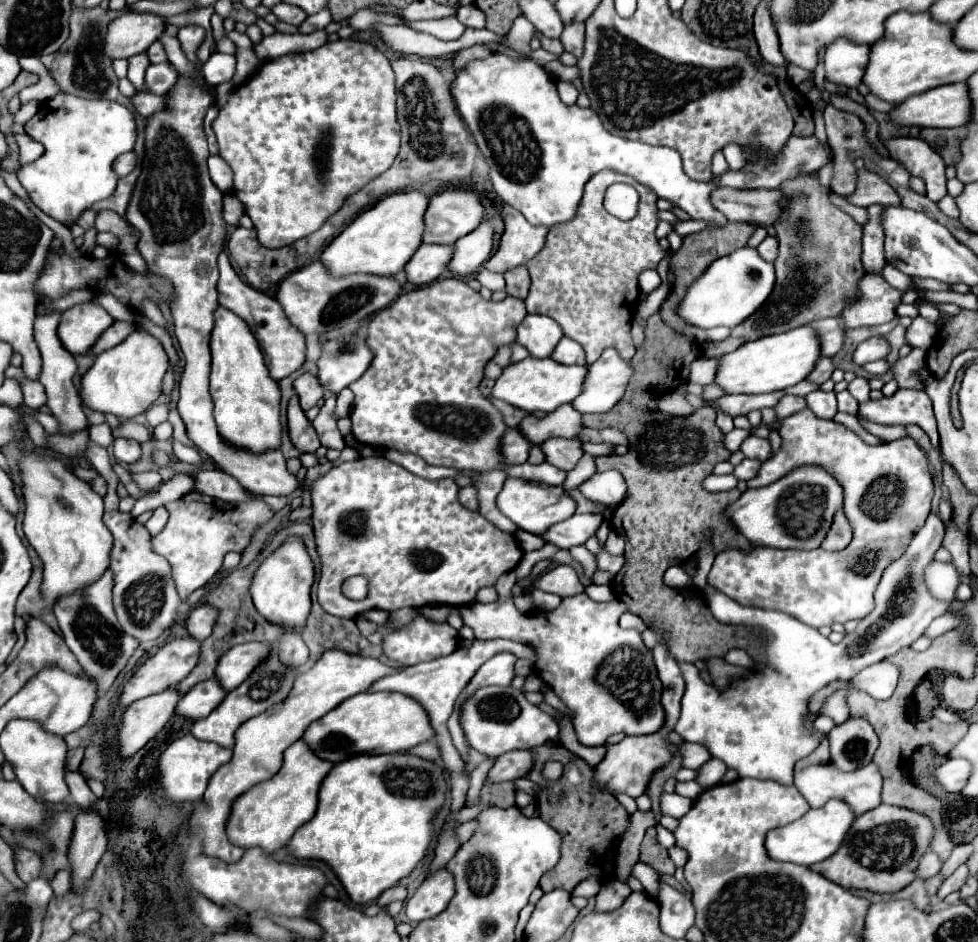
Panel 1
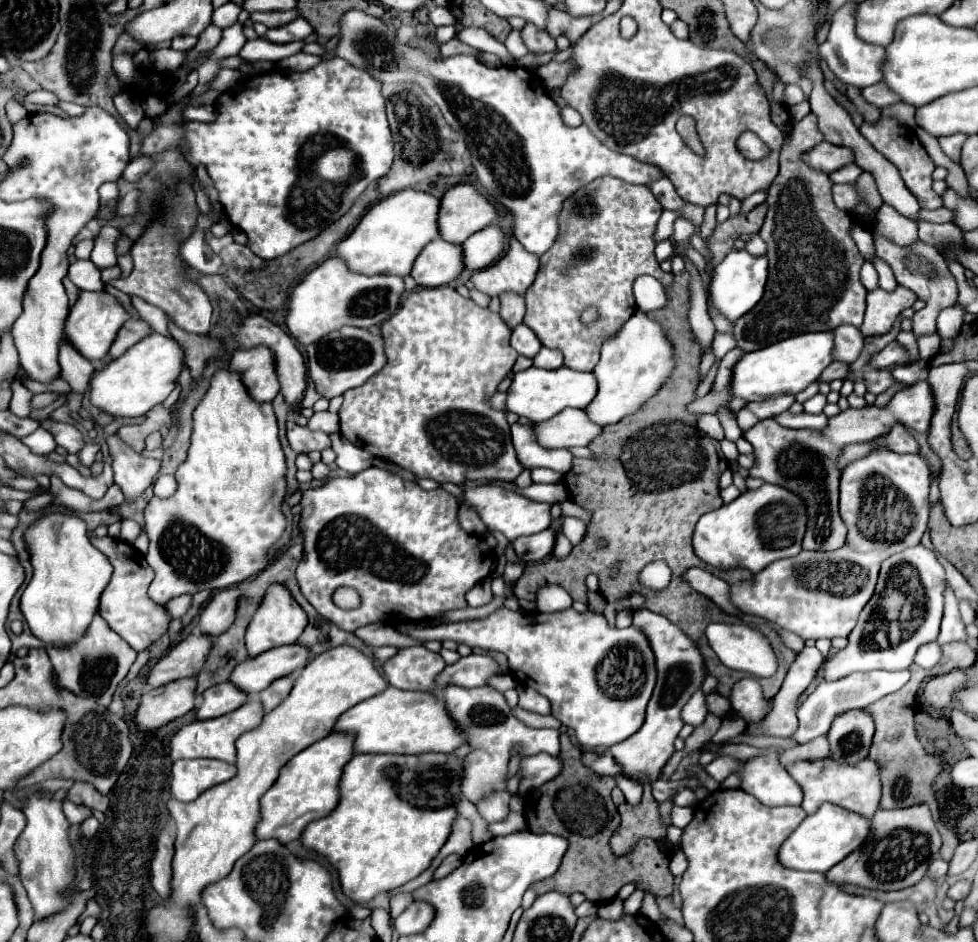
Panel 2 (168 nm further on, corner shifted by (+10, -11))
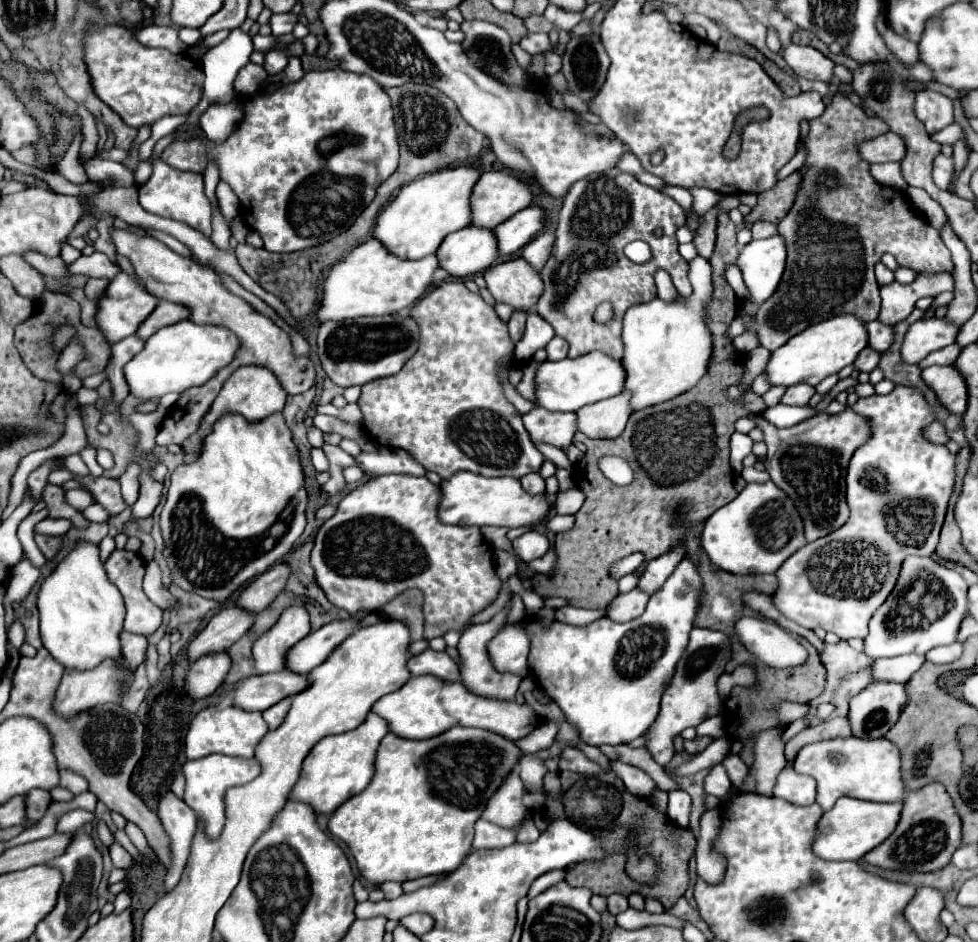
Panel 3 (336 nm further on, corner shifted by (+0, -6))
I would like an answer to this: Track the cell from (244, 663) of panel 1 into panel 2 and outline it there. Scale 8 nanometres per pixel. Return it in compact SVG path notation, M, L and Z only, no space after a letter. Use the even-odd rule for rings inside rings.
M299 643L283 645L261 653L255 659L247 659L237 665L231 673L231 683L241 687L245 693L253 695L269 687L273 679L281 679L285 675L293 675L303 669L311 661L309 649Z

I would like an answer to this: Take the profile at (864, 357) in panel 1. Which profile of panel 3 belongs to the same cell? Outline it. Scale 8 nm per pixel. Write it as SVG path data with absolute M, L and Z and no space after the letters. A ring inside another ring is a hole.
M925 318L911 324L901 346L901 360L919 364L927 354L941 350L955 342L959 328L943 318Z

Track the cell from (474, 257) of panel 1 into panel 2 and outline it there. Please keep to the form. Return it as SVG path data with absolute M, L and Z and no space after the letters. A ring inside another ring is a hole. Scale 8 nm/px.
M489 225L463 243L465 267L479 271L495 263L505 249L505 233L499 225Z

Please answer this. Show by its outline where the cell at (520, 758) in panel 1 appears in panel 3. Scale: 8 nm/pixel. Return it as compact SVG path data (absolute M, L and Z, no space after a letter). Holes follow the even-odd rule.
M563 748L561 752L561 760L559 760L559 772L569 770L569 772L577 772L577 774L599 774L601 768L591 762L585 754L581 754L581 750L577 748Z

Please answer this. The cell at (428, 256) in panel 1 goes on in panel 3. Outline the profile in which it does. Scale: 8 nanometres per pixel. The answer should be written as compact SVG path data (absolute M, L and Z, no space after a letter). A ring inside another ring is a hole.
M463 228L449 234L435 252L439 268L449 276L463 278L489 268L497 260L497 244L491 230Z

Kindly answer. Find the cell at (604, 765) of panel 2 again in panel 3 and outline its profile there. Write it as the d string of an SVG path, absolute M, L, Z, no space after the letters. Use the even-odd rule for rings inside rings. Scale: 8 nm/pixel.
M619 744L619 746L601 746L601 752L609 758L609 760L621 760L621 762L627 762L631 766L637 766L641 768L643 772L651 774L651 778L655 780L655 784L661 788L661 790L673 790L673 788L679 788L663 770L663 766L659 766L657 762L653 762L653 758L647 754L645 748L629 748L625 744Z

